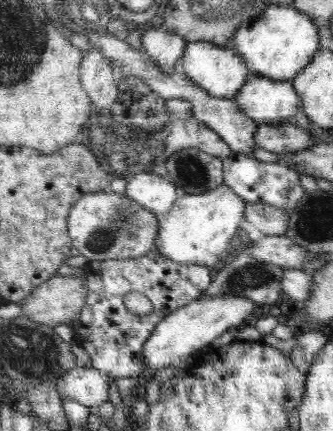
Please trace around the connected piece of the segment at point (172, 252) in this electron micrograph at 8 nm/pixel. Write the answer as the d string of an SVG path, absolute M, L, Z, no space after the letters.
M224 183L198 195L185 194L177 199L161 219L154 251L174 263L193 263L208 267L216 265L220 255L227 251L233 235L241 229L240 223L245 219L245 203Z

